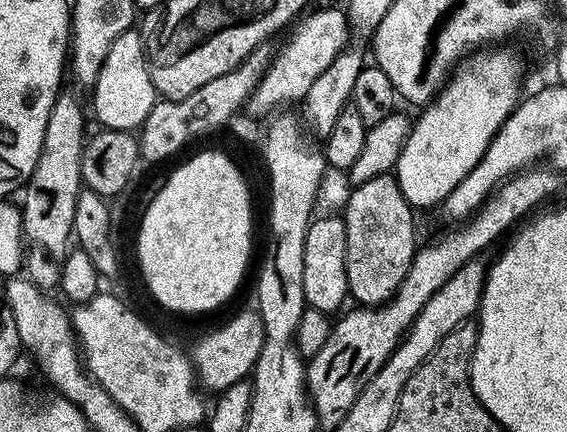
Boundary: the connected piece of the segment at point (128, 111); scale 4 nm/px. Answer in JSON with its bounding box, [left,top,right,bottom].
[91,28,159,130]

